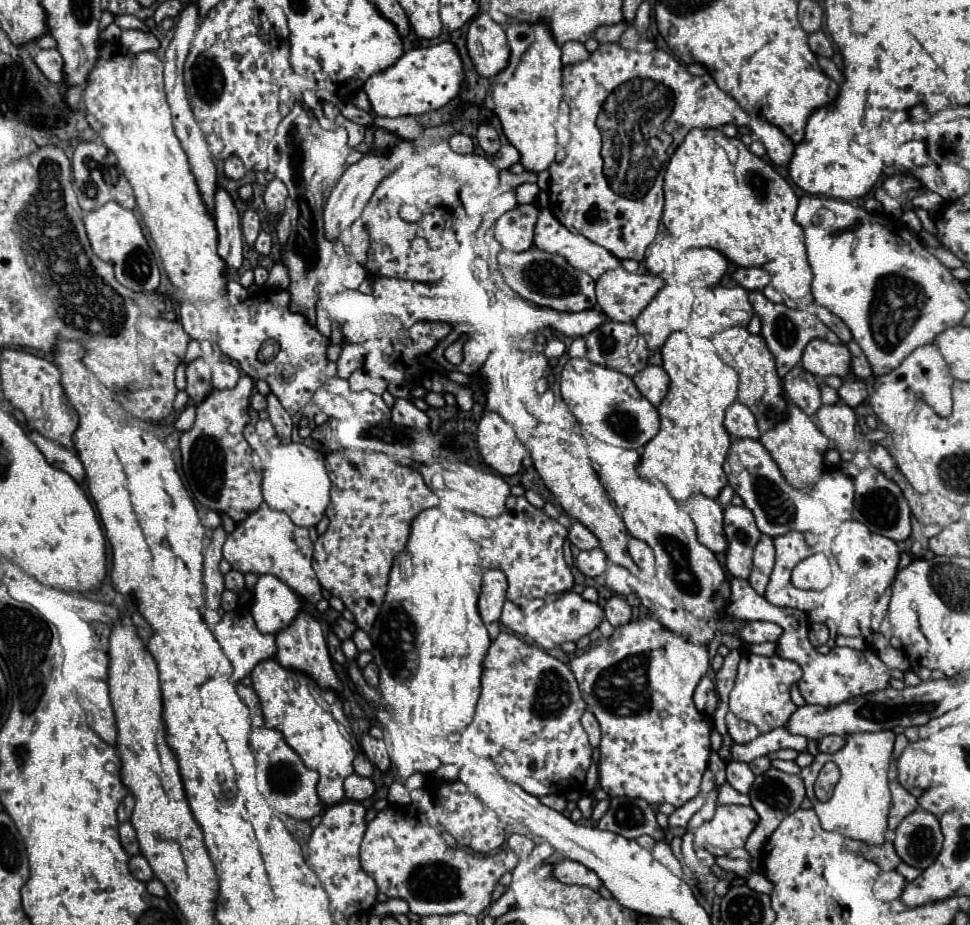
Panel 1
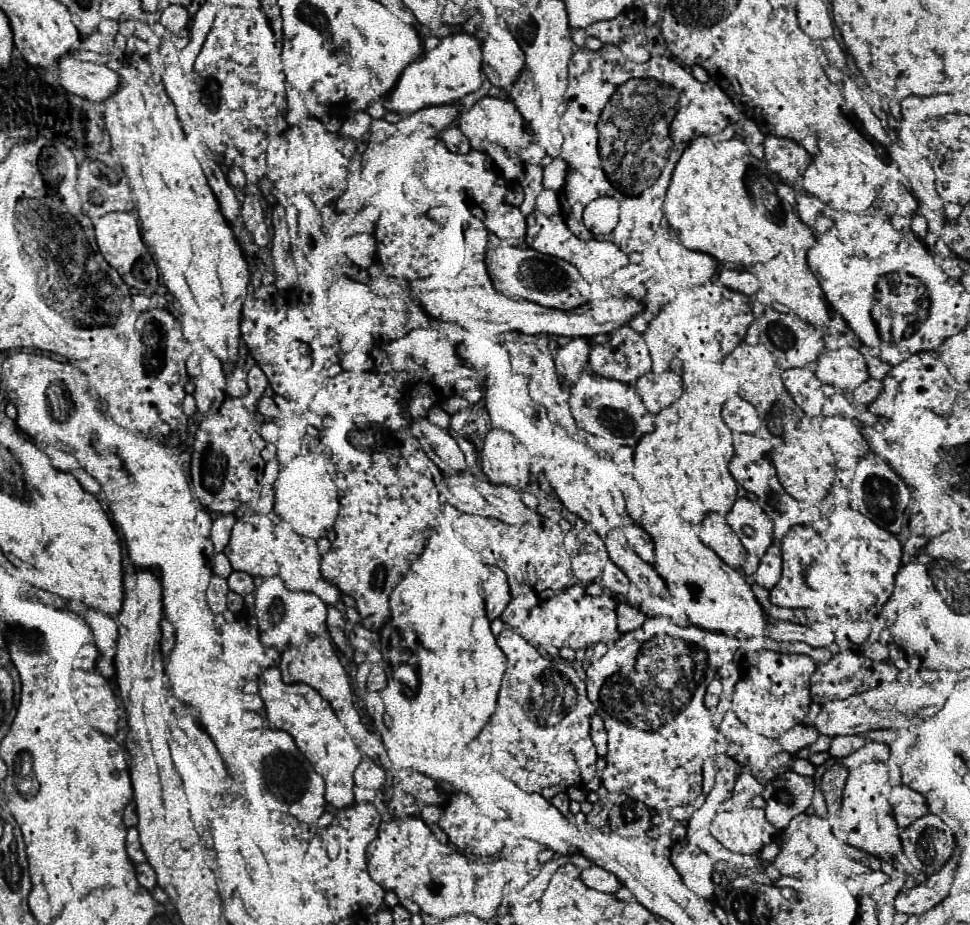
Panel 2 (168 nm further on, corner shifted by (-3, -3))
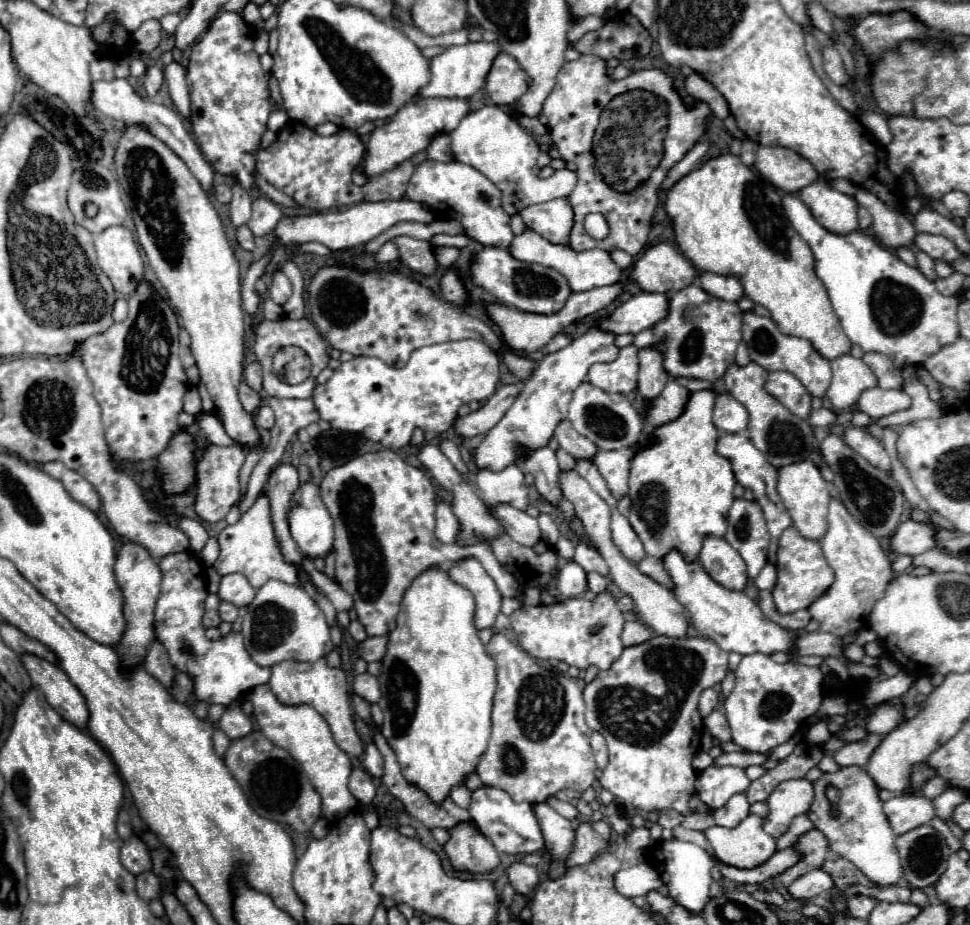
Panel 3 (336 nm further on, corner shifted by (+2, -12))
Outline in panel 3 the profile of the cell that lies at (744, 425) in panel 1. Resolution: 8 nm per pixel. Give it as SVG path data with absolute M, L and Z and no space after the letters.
M723 393L715 401L715 411L713 411L713 423L721 433L741 433L747 431L749 419L747 419L747 409L733 399L731 395Z

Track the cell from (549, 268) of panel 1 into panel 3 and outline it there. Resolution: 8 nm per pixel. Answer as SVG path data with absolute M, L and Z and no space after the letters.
M483 247L475 255L471 265L471 277L475 285L487 289L501 303L525 313L539 313L539 315L557 313L563 309L563 305L571 295L571 287L559 271L535 263L517 261L509 251L499 247Z

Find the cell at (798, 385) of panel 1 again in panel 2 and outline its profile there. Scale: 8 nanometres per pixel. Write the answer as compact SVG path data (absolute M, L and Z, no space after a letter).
M792 368L782 374L786 388L794 396L794 402L808 414L808 416L820 416L824 406L824 392L822 382L816 378L816 374L808 368Z

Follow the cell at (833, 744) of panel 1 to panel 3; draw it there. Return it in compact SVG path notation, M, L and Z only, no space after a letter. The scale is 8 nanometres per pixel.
M867 735L863 741L855 741L855 743L847 743L843 745L835 755L835 763L841 767L849 767L849 765L861 765L865 767L871 753L875 751L875 747L881 743L881 735Z

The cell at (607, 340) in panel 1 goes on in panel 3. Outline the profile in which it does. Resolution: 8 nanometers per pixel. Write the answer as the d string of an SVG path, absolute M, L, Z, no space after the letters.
M627 345L611 363L595 363L587 373L587 381L607 393L631 393L637 387L637 347Z

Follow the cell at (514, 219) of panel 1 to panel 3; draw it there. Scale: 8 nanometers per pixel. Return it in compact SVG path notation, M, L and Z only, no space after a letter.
M427 159L421 165L417 165L407 187L407 197L425 203L435 211L447 211L449 207L453 217L457 217L465 227L465 233L481 245L507 249L515 237L509 225L511 217L501 207L501 191L471 165L459 161L439 163Z

